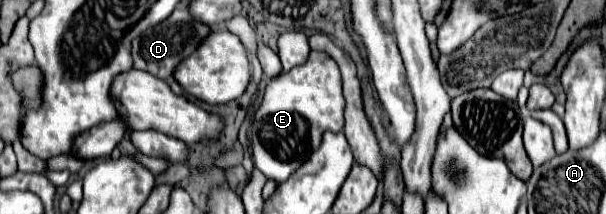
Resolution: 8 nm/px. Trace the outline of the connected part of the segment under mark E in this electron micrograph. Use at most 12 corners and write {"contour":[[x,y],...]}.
{"contour":[[307,61],[265,87],[253,165],[277,183],[323,131],[343,129],[337,63]]}

